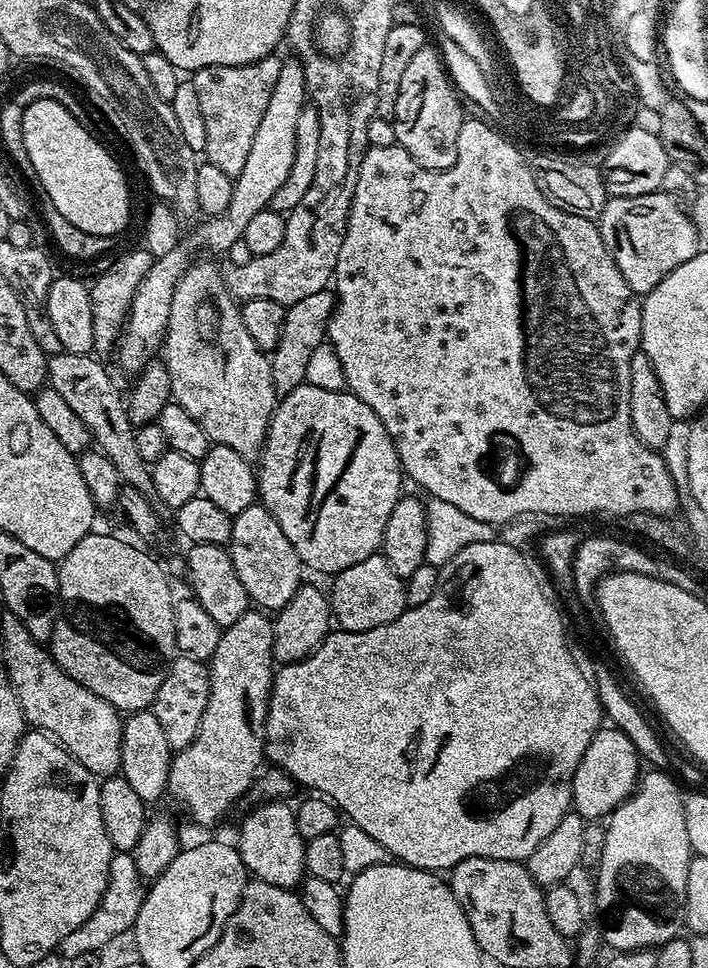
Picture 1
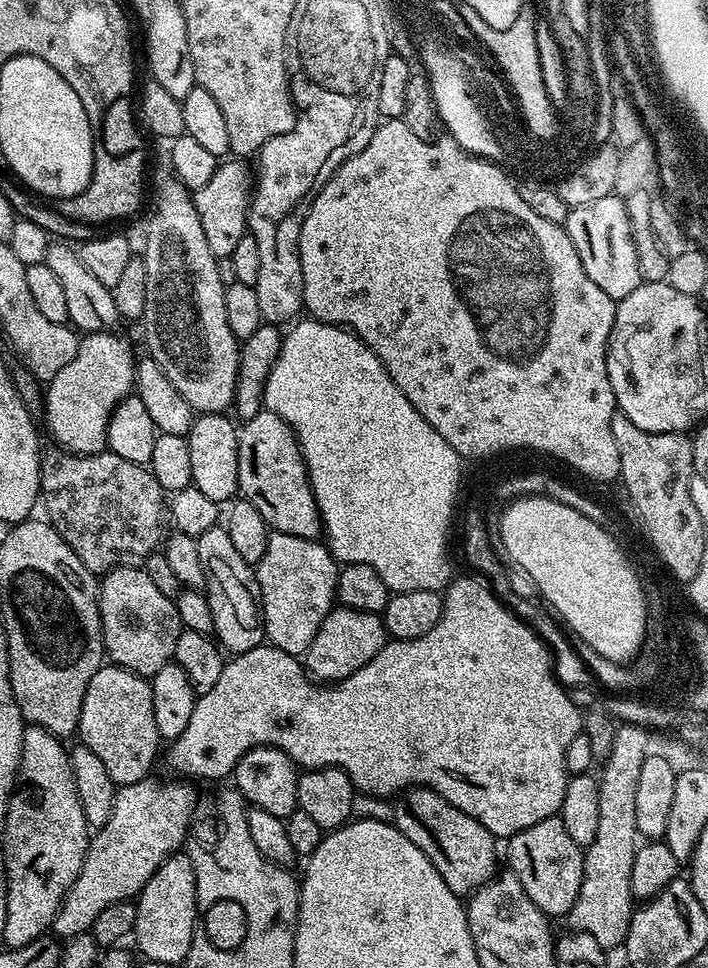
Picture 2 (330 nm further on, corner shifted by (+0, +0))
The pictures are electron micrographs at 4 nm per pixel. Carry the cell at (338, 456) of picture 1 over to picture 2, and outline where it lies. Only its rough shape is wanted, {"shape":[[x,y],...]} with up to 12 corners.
{"shape":[[261,410],[239,429],[239,495],[272,532],[321,535],[294,430]]}

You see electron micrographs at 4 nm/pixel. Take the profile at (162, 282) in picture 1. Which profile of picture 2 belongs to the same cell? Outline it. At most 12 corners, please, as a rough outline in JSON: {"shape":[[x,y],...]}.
{"shape":[[119,331],[89,332],[47,381],[59,447],[96,456],[133,395],[137,357]]}

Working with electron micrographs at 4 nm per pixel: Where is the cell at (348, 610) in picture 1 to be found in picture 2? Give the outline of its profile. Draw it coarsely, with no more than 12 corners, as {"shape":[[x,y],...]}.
{"shape":[[336,606],[302,663],[339,682],[389,639],[377,613]]}

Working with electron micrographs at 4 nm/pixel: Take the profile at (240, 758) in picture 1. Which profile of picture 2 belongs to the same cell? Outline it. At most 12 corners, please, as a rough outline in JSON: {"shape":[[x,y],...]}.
{"shape":[[117,787],[52,919],[67,938],[139,897],[181,851],[198,795]]}

